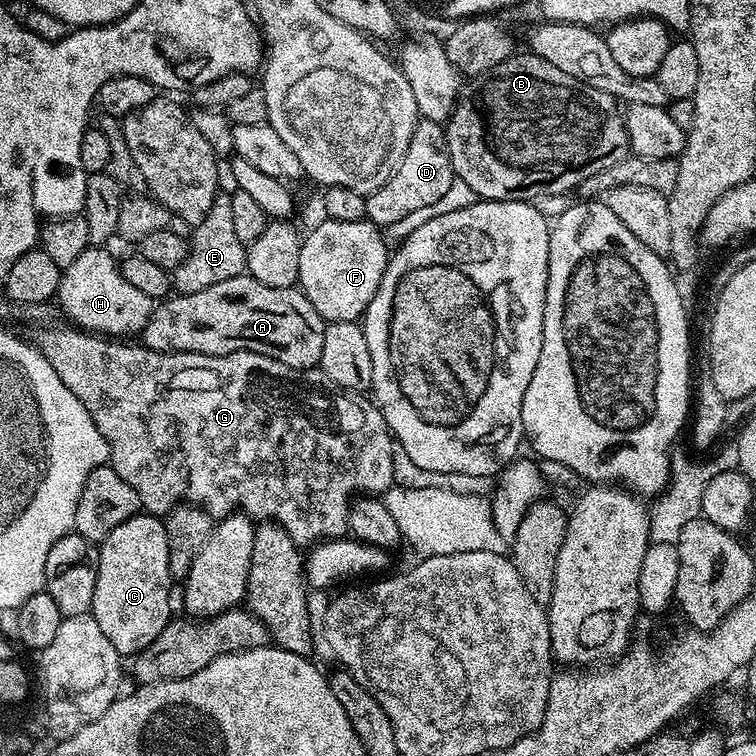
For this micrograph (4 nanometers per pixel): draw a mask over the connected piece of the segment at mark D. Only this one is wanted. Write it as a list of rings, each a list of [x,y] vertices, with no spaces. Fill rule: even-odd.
[[[421,119],[417,123],[414,138],[410,138],[410,146],[406,146],[406,158],[402,158],[398,170],[394,170],[378,190],[367,193],[366,219],[371,224],[382,230],[414,214],[414,210],[426,210],[426,206],[434,206],[446,198],[446,190],[450,190],[454,177],[444,129],[439,120]]]

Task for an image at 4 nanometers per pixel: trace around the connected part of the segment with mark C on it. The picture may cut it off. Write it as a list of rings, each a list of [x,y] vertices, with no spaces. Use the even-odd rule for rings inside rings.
[[[151,514],[131,516],[122,526],[114,526],[99,545],[98,570],[94,582],[91,616],[110,638],[110,646],[121,657],[132,658],[146,650],[173,619],[170,550],[163,519]]]

